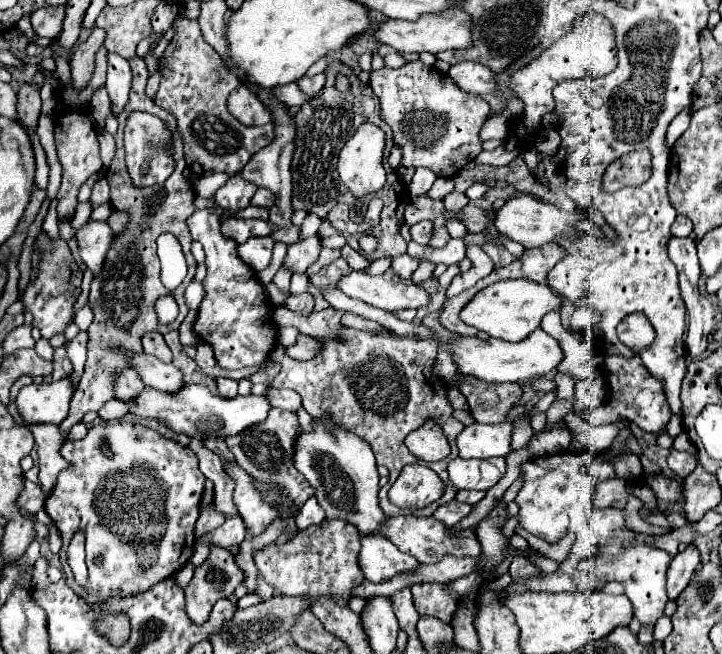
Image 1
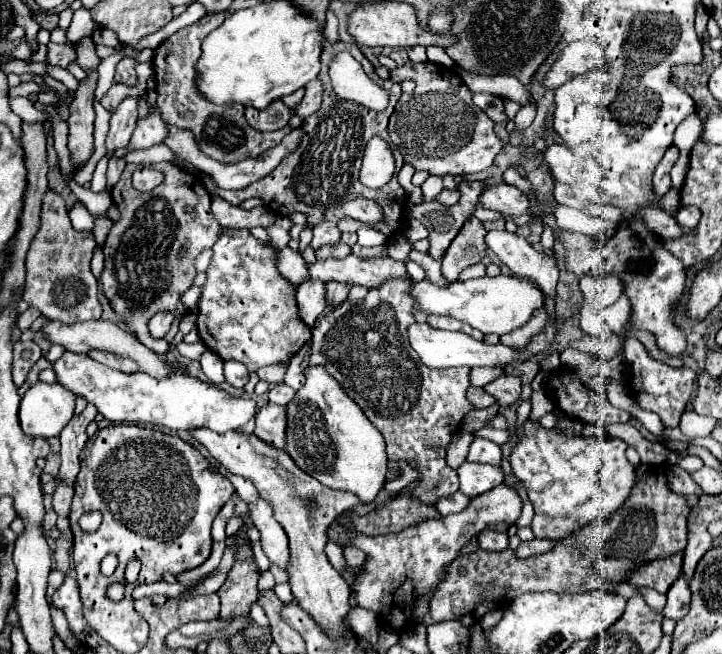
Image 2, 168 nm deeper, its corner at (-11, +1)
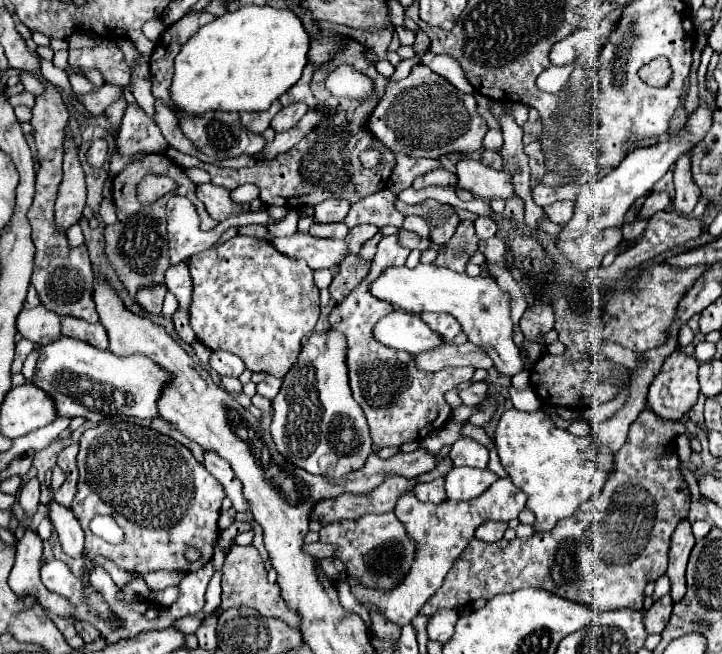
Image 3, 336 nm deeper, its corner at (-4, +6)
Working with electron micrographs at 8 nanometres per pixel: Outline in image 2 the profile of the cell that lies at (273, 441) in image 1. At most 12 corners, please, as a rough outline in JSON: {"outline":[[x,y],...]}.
{"outline":[[265,404],[255,414],[255,436],[283,448],[285,408]]}

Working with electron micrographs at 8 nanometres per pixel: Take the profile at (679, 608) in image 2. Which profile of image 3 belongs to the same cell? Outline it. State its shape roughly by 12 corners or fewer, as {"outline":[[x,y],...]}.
{"outline":[[670,593],[652,603],[648,633],[660,633],[672,615]]}

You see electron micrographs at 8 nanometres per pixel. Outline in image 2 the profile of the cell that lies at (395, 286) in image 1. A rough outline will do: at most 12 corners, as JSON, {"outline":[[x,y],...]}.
{"outline":[[327,258],[307,264],[315,280],[375,288],[405,276],[405,262]]}

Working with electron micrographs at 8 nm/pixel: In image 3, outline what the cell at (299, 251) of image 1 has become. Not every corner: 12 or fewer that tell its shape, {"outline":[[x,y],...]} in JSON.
{"outline":[[328,199],[314,209],[314,223],[344,221],[350,203]]}

